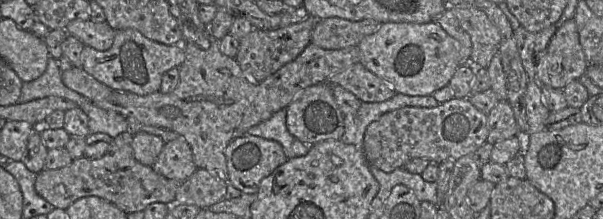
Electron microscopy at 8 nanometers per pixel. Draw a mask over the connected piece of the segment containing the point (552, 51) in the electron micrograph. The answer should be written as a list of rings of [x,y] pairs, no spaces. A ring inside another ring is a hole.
[[[571,18],[556,30],[539,55],[535,80],[540,85],[563,89],[569,82],[579,79],[587,65],[576,22]]]

